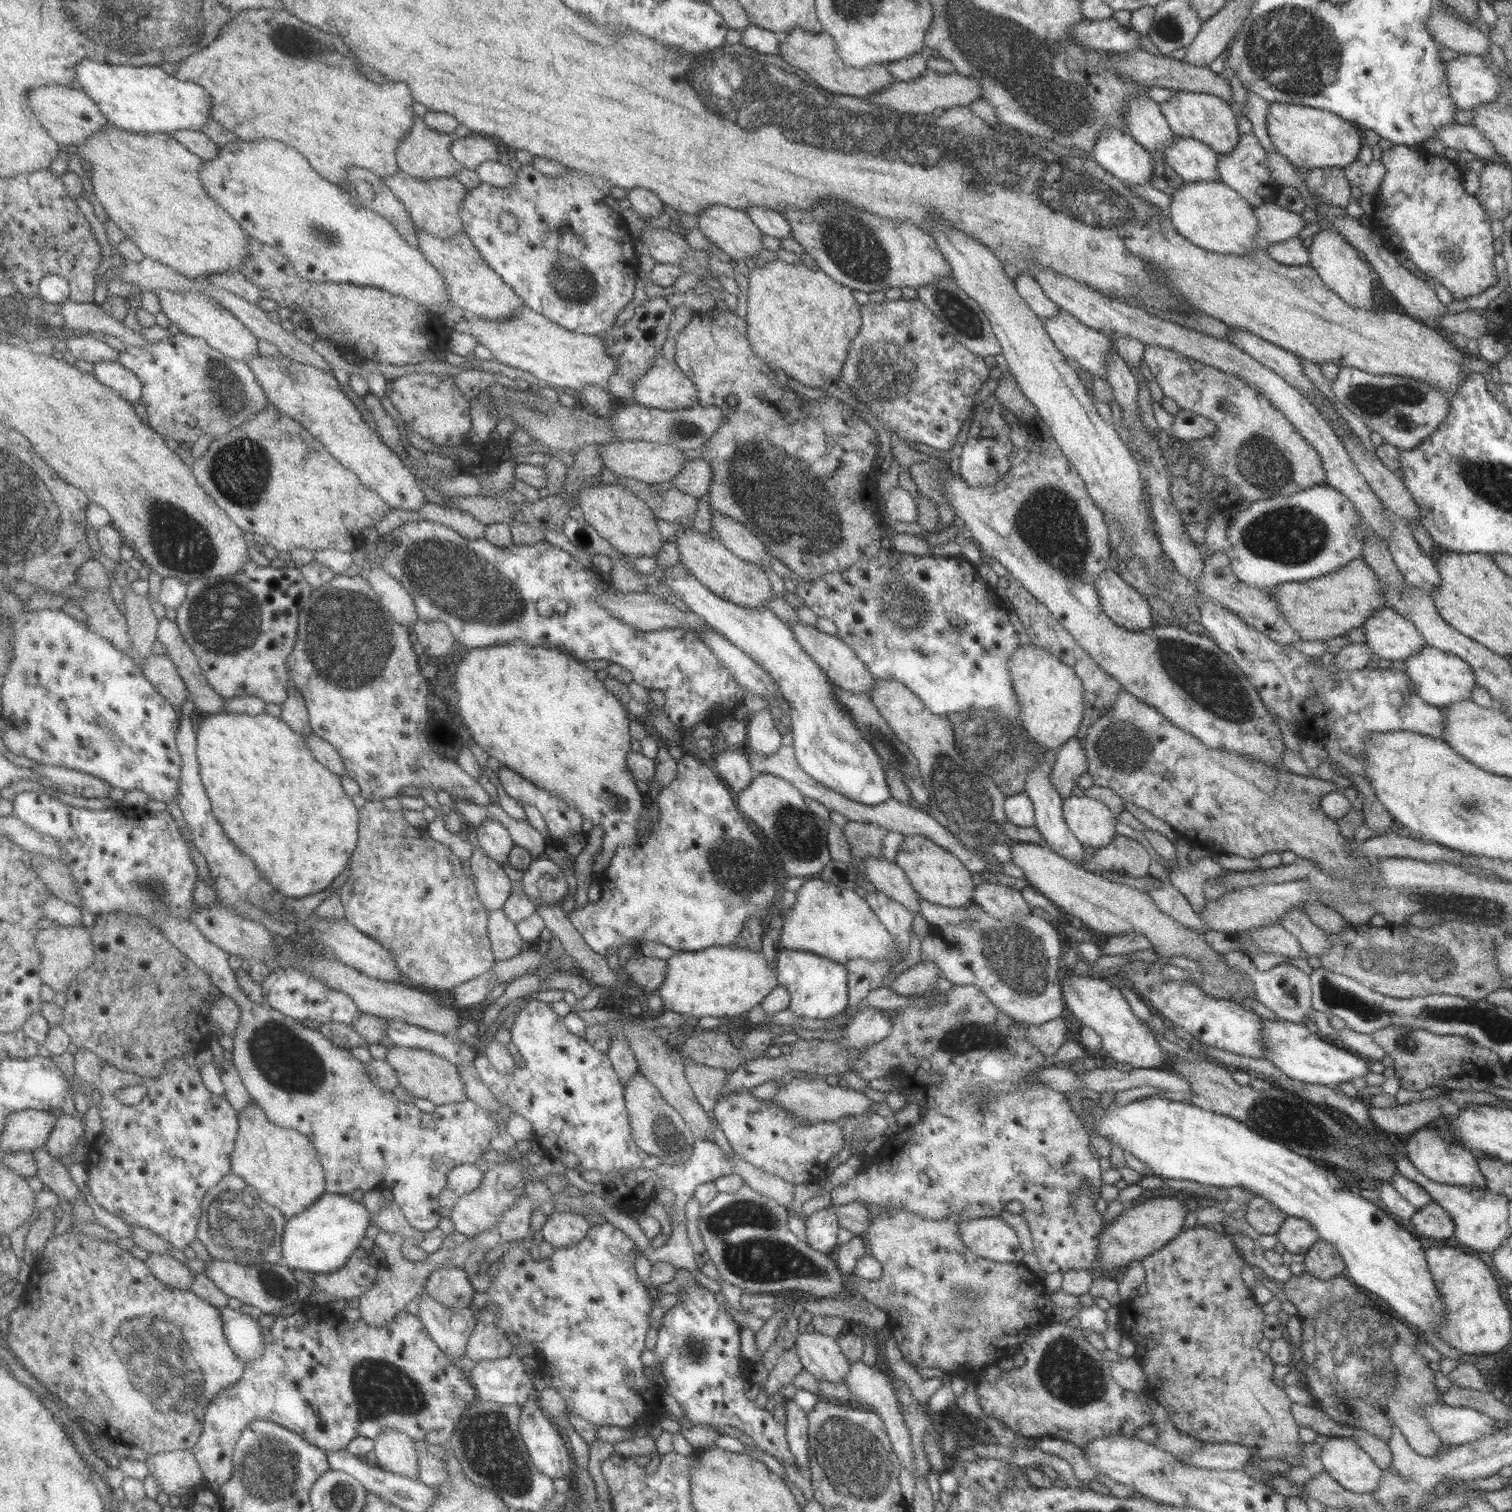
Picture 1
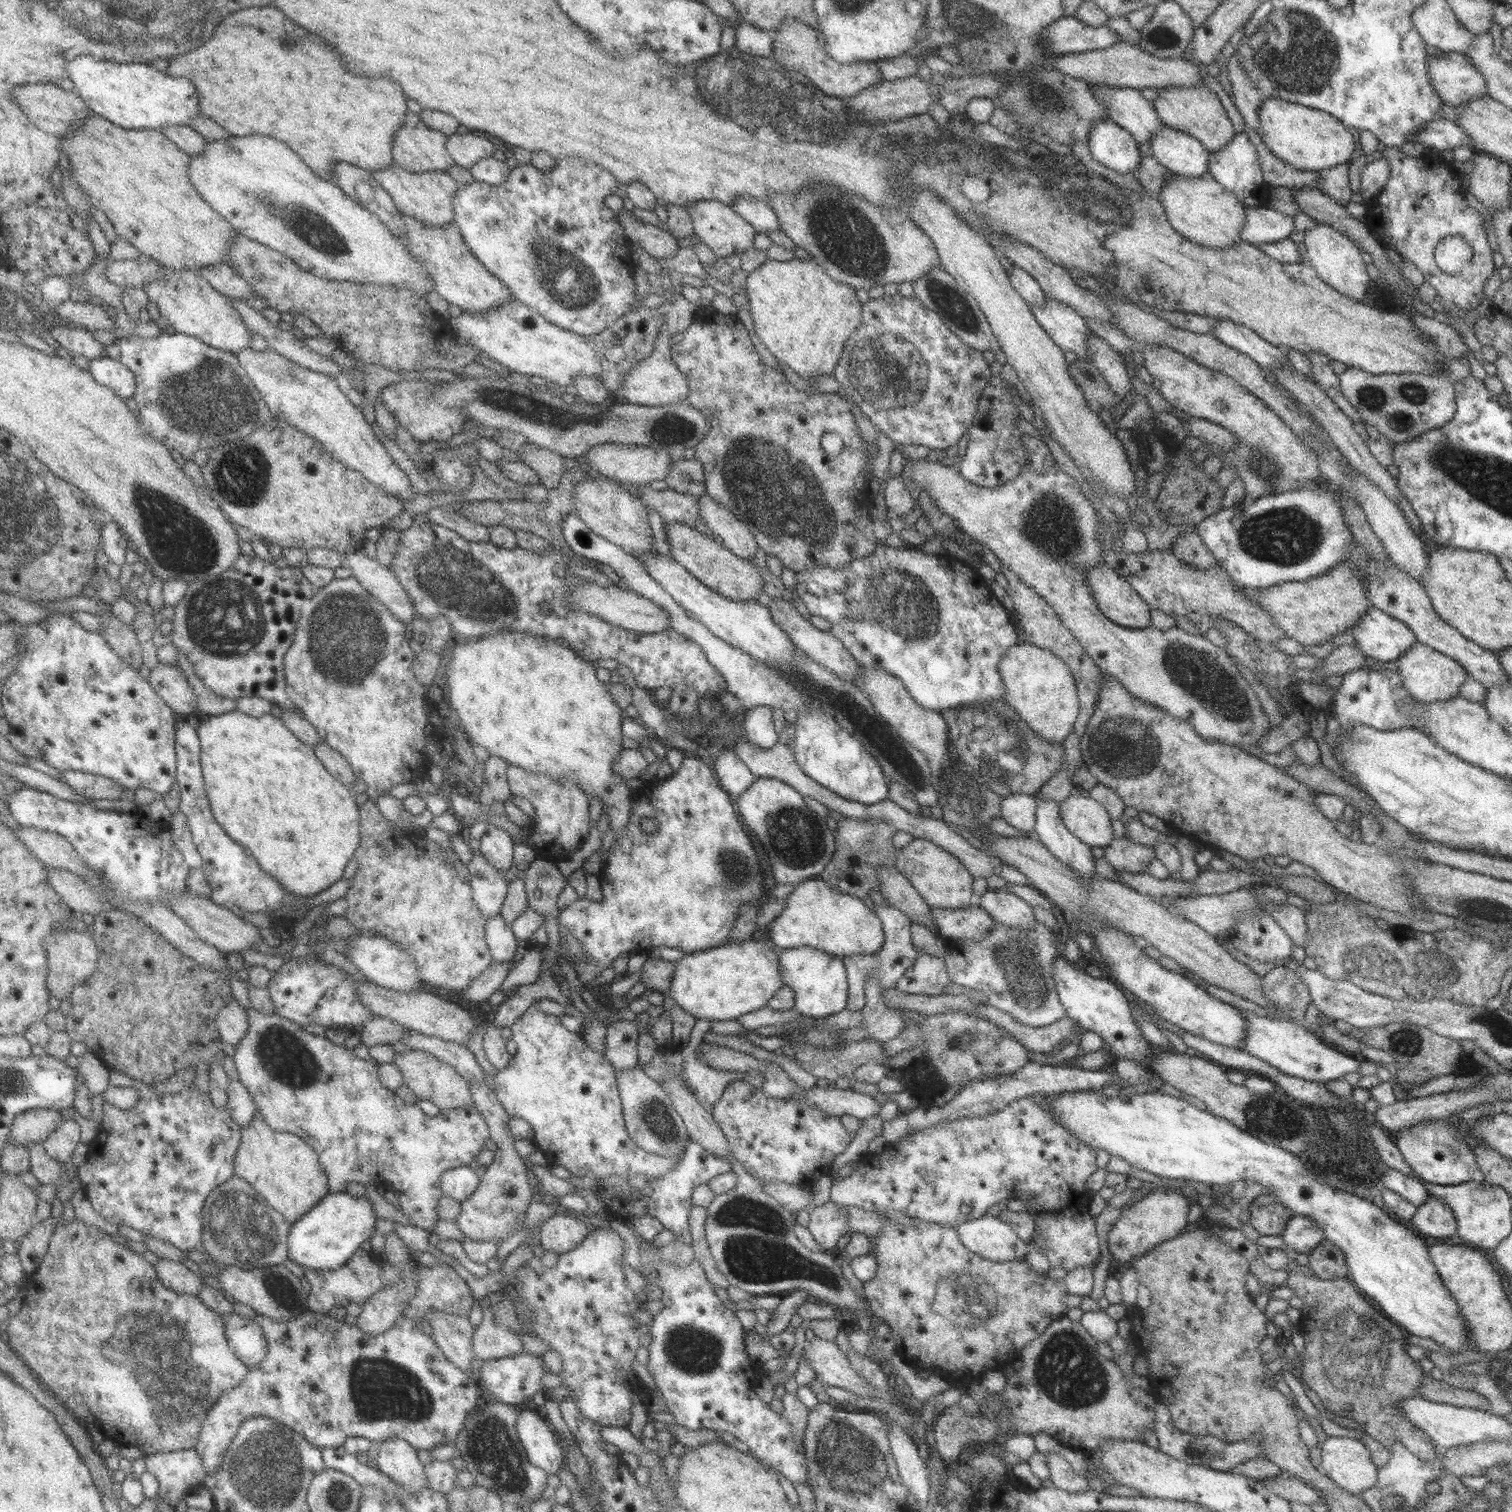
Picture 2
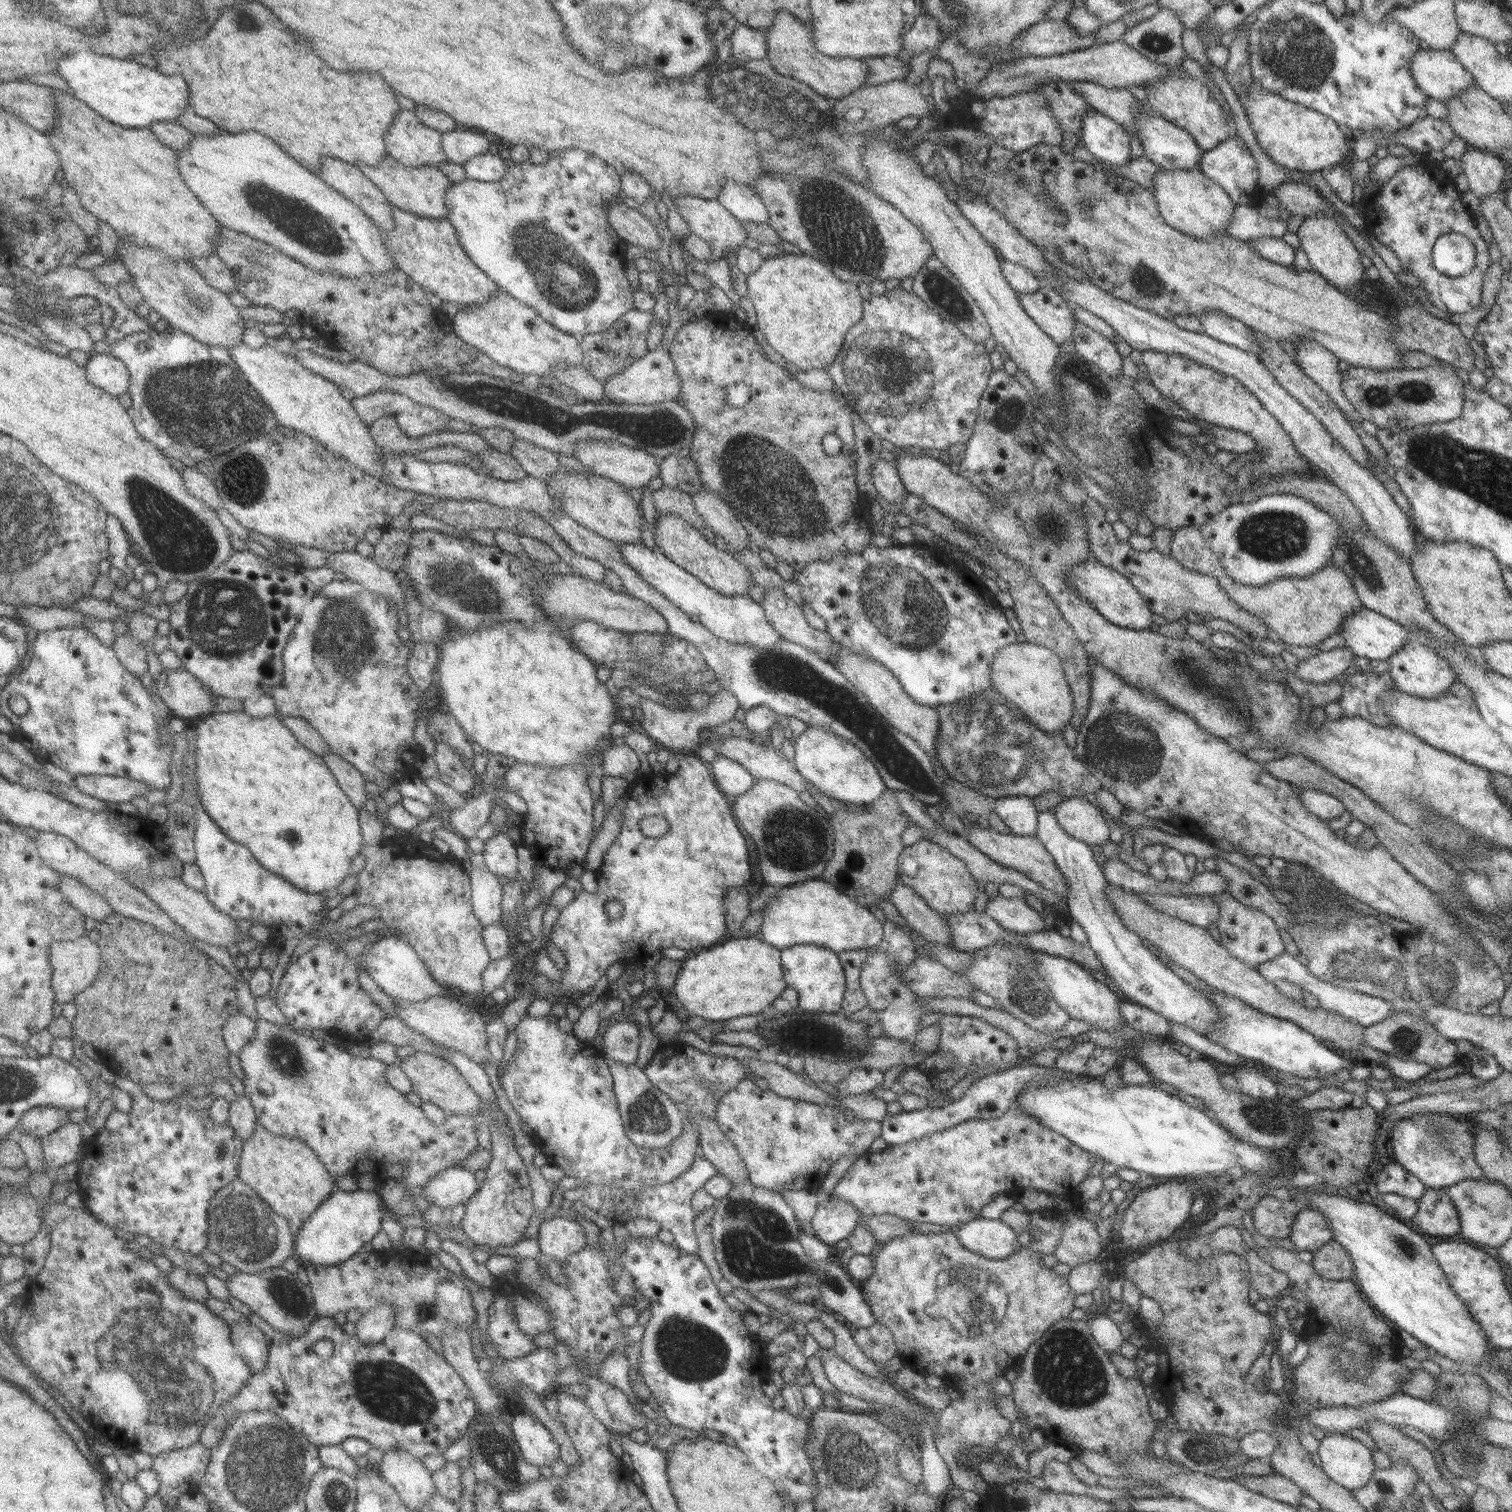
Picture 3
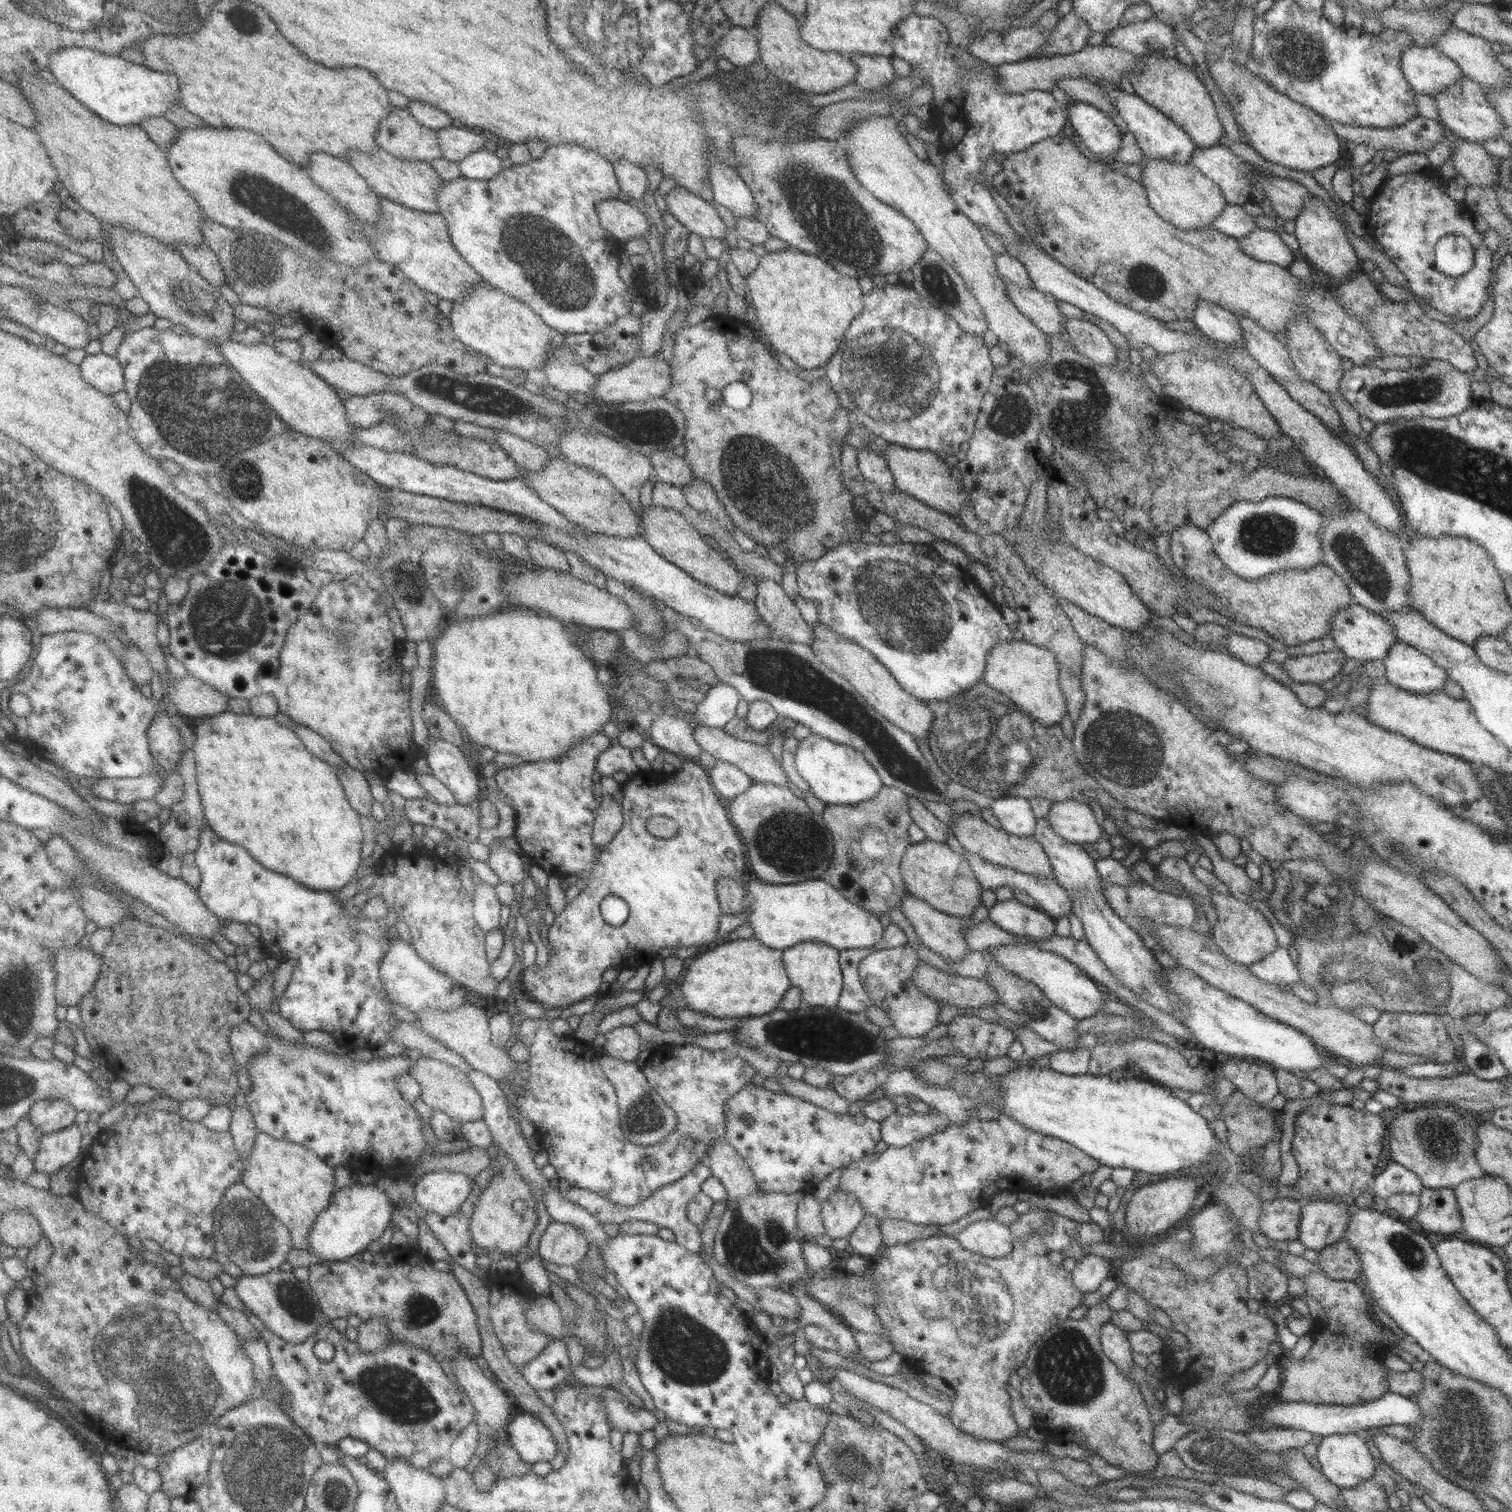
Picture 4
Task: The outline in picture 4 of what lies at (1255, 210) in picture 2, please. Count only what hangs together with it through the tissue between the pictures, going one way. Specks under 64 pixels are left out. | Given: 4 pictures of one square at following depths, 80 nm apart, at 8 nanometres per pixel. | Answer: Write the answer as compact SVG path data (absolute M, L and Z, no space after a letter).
M1227 204L1222 210L1222 214L1214 220L1213 228L1236 239L1248 236L1252 230L1258 230L1254 217L1247 214L1240 204Z

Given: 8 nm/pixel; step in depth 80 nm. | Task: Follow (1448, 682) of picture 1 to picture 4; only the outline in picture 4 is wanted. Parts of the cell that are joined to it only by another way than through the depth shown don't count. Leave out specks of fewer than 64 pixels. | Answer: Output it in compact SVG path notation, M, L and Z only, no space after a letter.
M1398 640L1390 646L1383 661L1385 680L1412 694L1442 690L1449 678L1429 656Z

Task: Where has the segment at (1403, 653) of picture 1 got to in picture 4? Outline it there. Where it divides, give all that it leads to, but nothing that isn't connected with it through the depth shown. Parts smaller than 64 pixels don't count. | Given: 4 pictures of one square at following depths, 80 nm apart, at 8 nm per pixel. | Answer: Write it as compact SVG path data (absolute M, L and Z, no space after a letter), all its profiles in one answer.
M1355 600L1333 614L1329 634L1333 638L1337 650L1341 650L1347 658L1362 661L1384 660L1390 646L1397 641L1391 626L1383 616L1368 610Z

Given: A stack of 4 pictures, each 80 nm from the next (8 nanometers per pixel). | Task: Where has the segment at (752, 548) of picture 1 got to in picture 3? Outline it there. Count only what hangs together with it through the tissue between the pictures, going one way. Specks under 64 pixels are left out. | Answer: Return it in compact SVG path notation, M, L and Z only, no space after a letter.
M704 486L699 491L690 495L690 501L694 501L696 510L704 517L708 530L726 540L728 551L748 548L749 534L733 514L733 510Z

